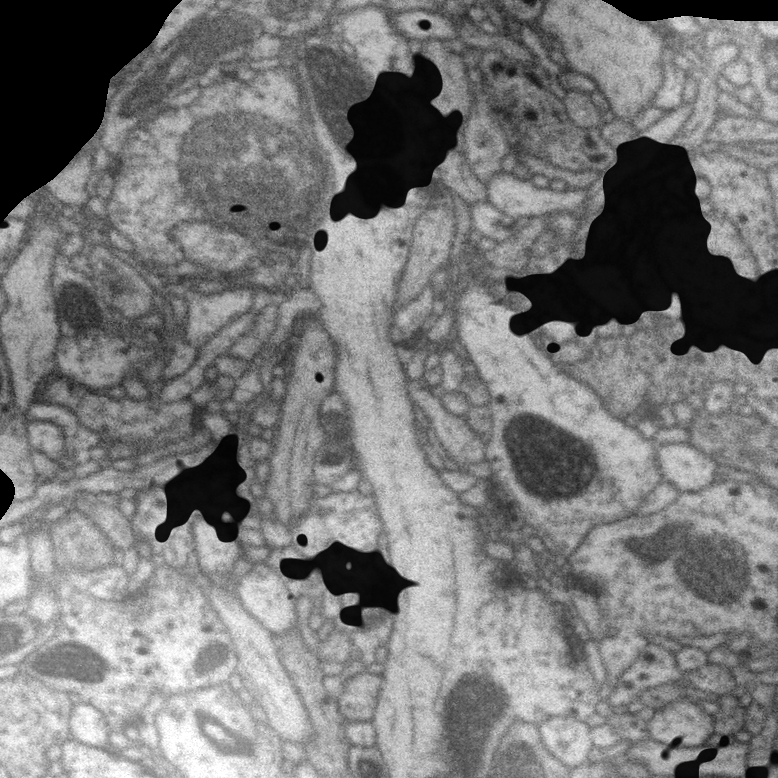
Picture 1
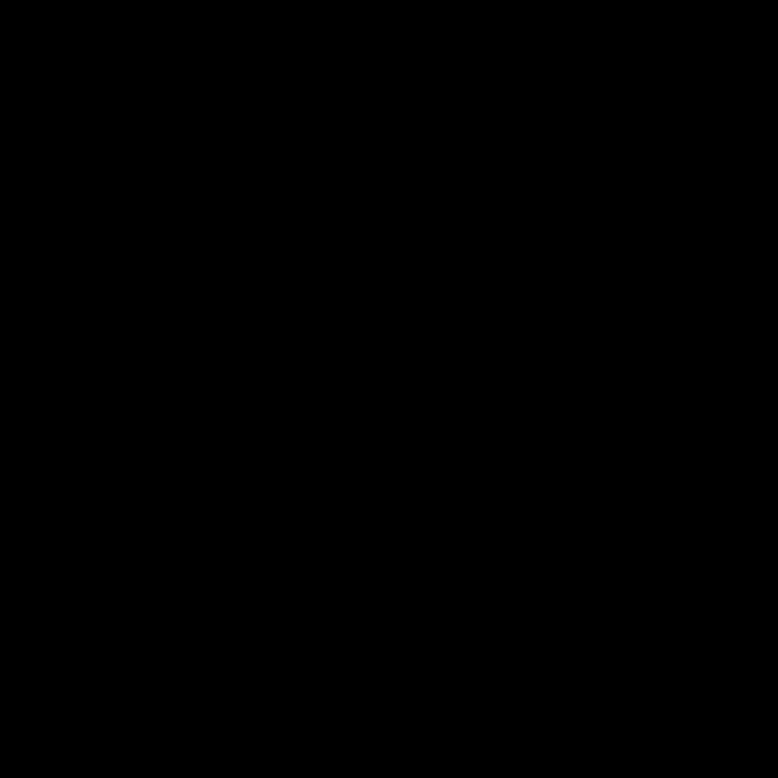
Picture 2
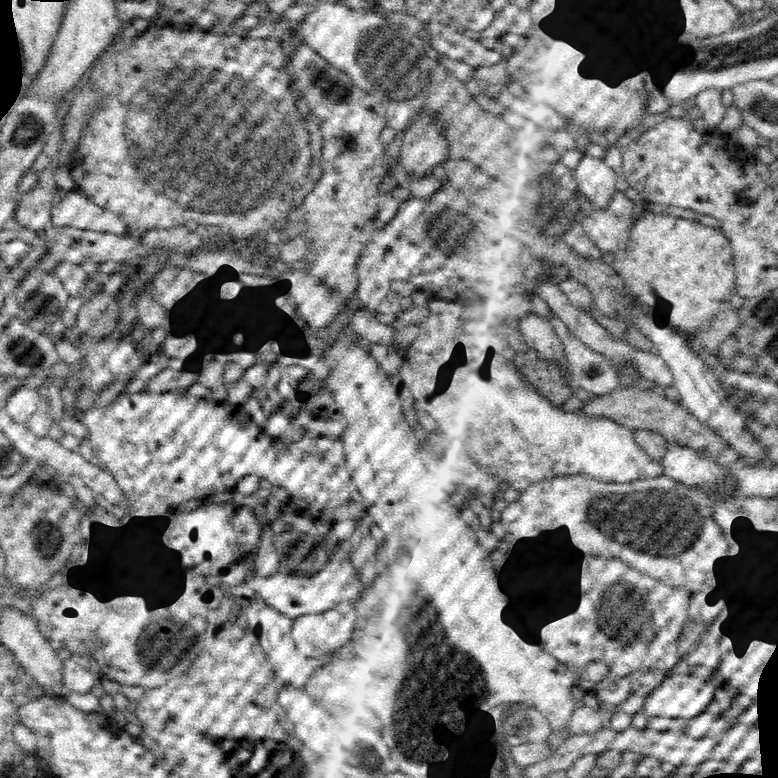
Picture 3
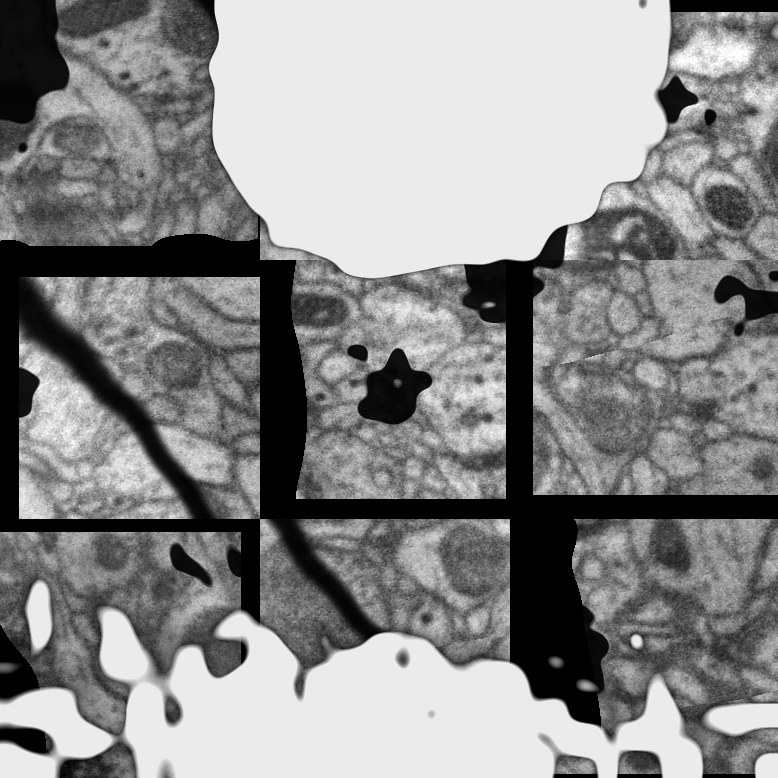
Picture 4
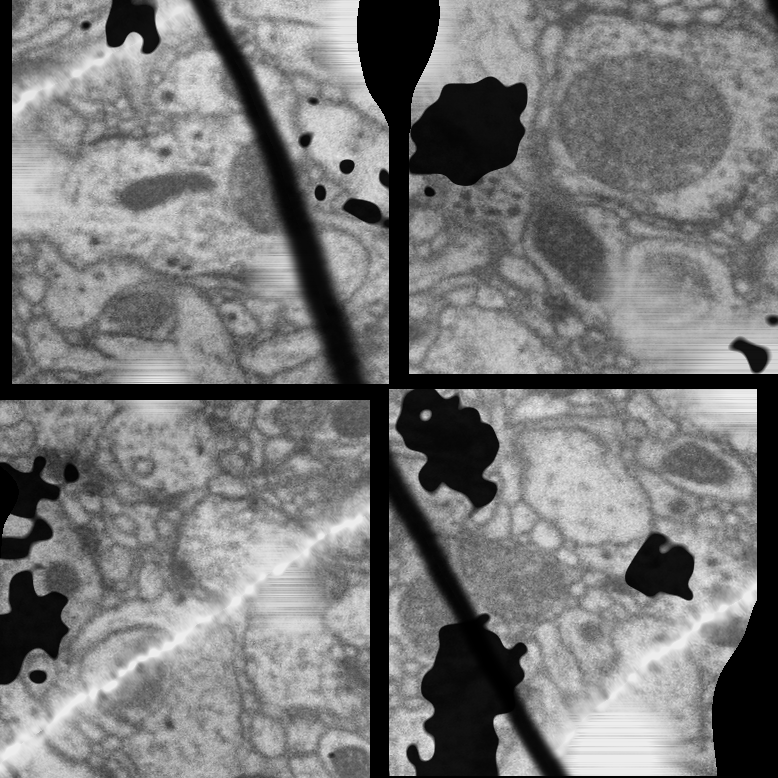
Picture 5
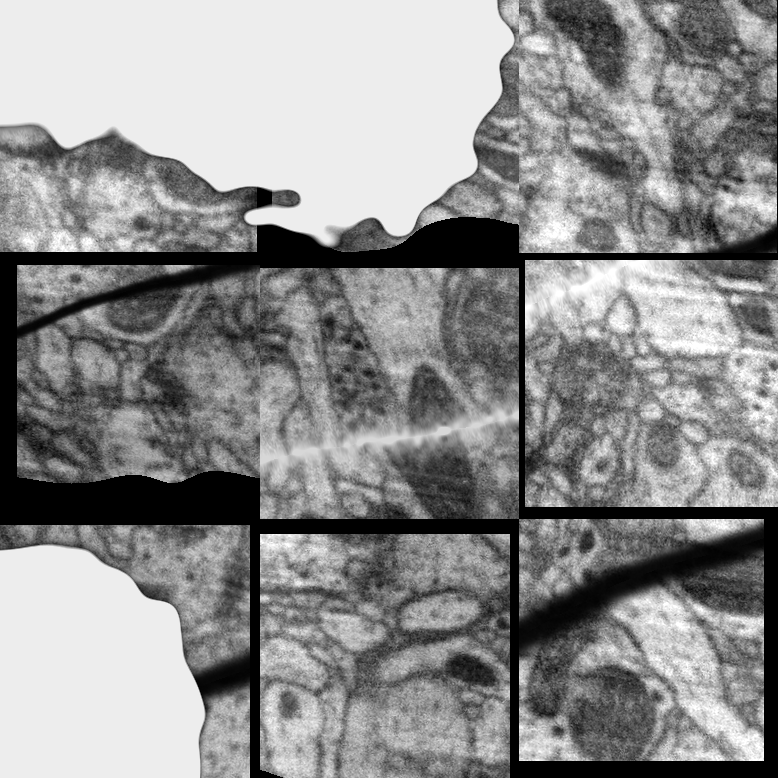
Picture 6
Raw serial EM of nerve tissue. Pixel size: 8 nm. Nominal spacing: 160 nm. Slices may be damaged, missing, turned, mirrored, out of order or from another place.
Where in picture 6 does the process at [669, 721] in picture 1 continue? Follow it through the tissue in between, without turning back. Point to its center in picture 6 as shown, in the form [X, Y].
[444, 612]

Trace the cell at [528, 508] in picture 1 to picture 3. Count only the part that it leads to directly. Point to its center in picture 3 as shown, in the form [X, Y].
[519, 437]

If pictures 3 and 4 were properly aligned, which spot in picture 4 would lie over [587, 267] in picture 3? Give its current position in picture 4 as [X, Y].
[647, 480]

